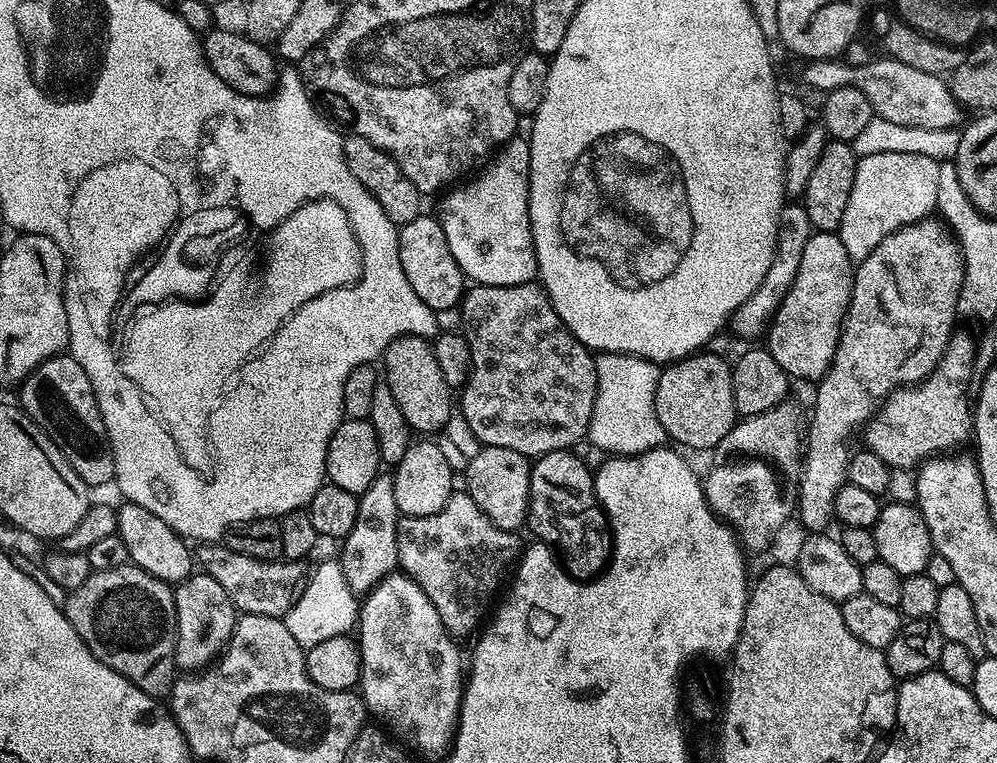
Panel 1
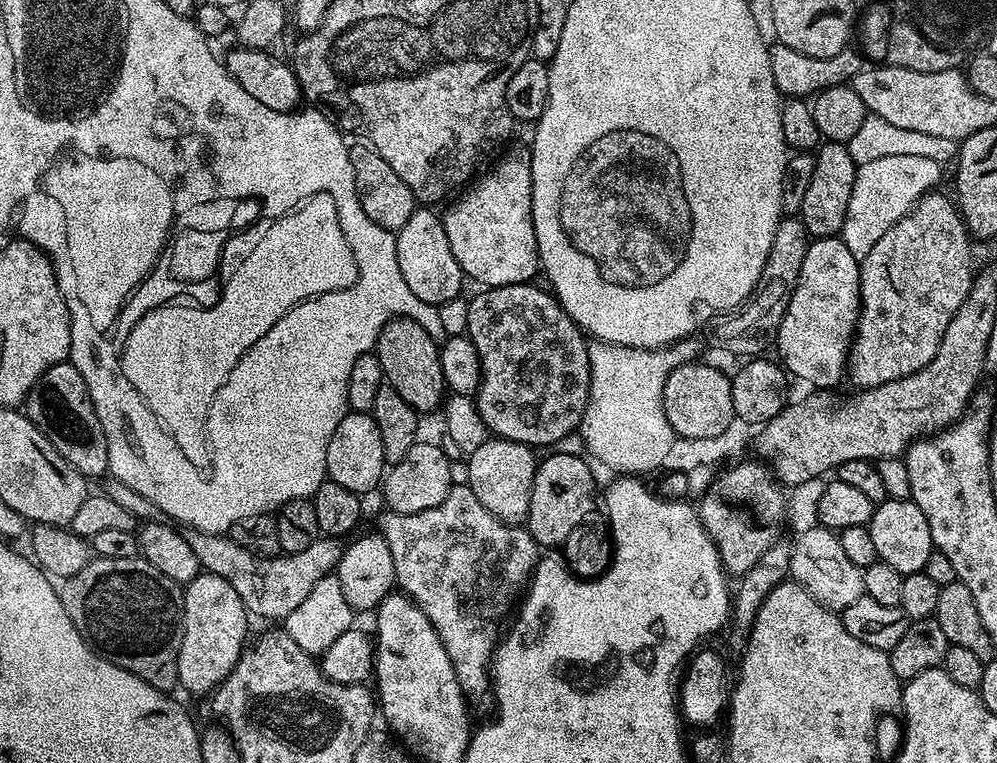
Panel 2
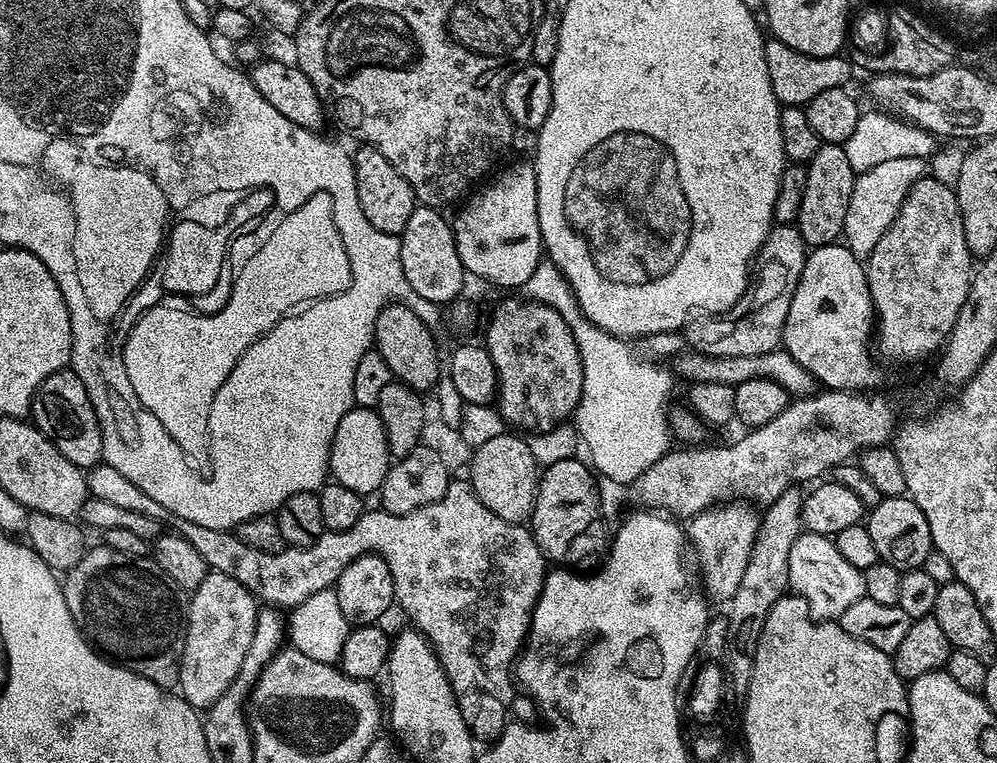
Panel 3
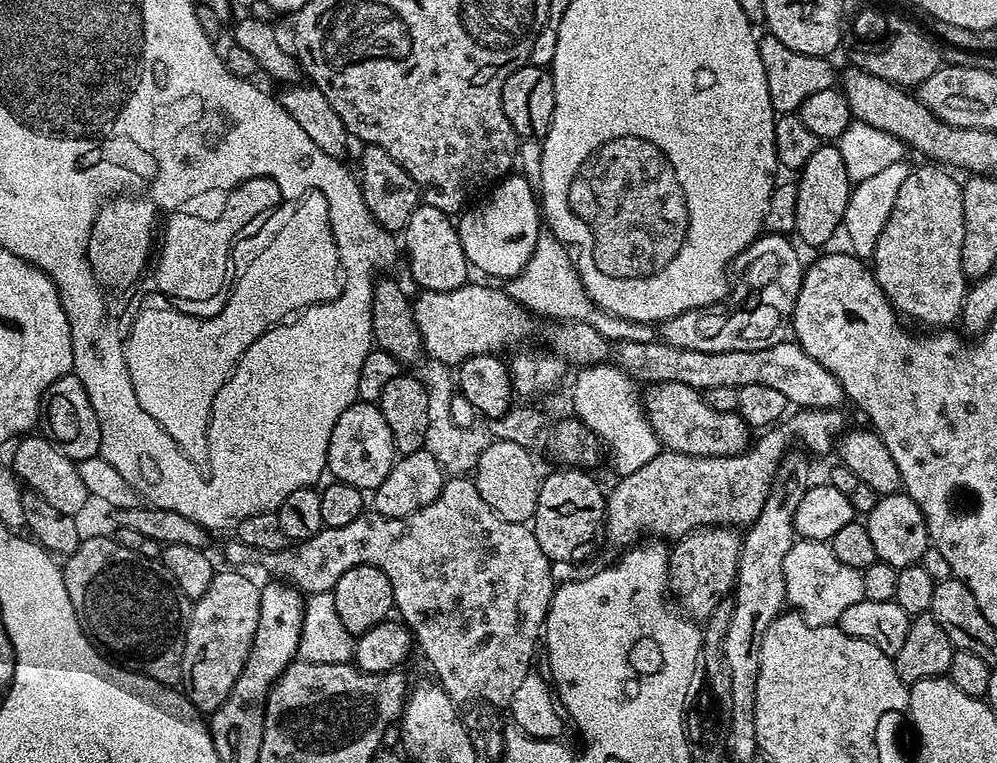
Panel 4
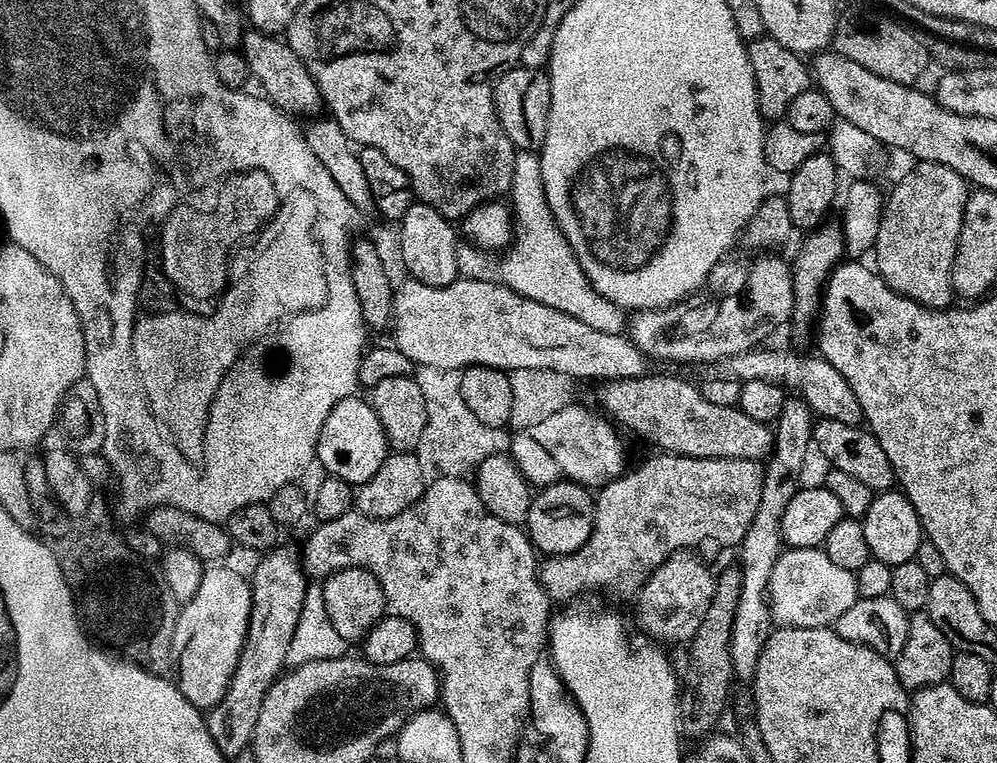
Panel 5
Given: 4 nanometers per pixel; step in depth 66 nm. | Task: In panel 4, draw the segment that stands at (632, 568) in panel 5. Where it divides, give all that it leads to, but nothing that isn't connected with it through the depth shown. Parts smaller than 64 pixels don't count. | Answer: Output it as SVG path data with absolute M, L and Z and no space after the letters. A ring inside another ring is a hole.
M806 408L796 410L787 417L786 422L773 426L763 434L755 437L754 443L747 450L733 456L691 456L661 450L651 458L646 466L634 473L620 476L613 486L612 492L606 496L606 536L612 544L632 546L643 532L652 538L679 538L698 528L709 526L747 526L753 524L762 514L762 506L766 506L766 498L770 494L770 486L776 481L776 471L780 459L789 451L792 436L800 436L800 440L809 453L833 451L845 431L843 411L840 408Z

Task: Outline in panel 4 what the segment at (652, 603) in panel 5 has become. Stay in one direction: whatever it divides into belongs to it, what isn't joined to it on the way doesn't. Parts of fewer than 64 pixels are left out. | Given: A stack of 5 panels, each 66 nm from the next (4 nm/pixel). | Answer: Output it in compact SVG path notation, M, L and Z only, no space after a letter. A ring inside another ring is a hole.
M709 526L688 532L671 545L668 554L668 586L675 595L676 592L680 595L679 603L691 619L707 621L708 617L716 613L719 604L729 599L736 587L741 543L741 533L735 527Z

